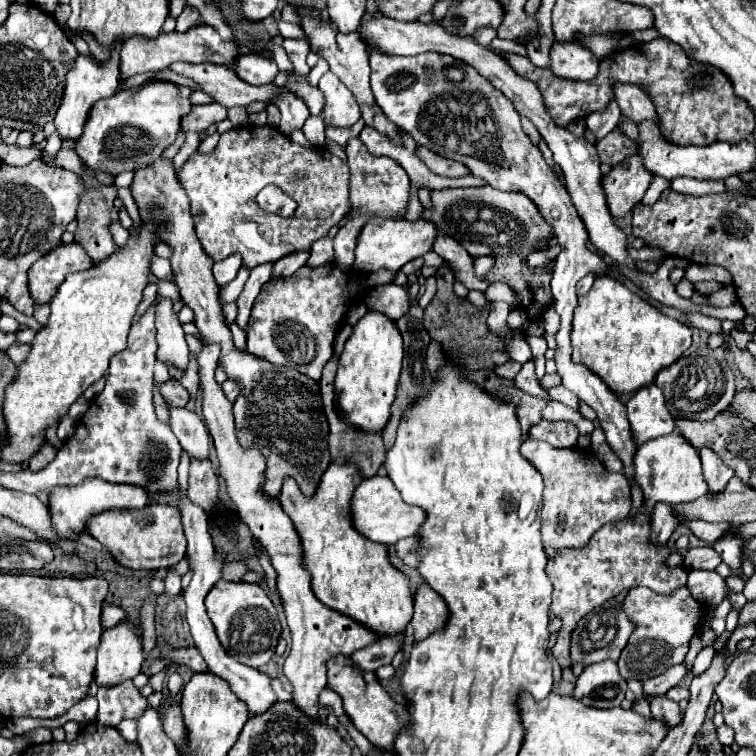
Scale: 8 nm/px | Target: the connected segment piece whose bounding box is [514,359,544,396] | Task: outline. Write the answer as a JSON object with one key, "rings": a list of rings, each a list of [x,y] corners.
{"rings":[[[529,360],[522,366],[522,370],[518,372],[518,376],[514,378],[516,380],[516,386],[528,394],[538,394],[538,396],[544,396],[544,390],[538,386],[538,380],[536,380],[535,364],[534,360]]]}

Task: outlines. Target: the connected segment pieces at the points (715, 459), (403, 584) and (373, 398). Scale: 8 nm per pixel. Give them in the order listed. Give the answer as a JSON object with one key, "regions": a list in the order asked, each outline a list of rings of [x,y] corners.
{"regions":[[[[704,446],[704,450],[698,450],[700,454],[700,460],[702,460],[702,468],[704,468],[704,478],[710,486],[710,492],[720,492],[724,490],[726,482],[734,476],[734,470],[730,470],[722,458],[714,452],[714,450],[708,450]]],[[[330,462],[314,496],[304,496],[296,486],[296,480],[284,478],[278,500],[302,540],[304,560],[312,574],[312,590],[316,598],[328,608],[348,614],[380,634],[398,634],[412,618],[410,580],[392,566],[386,544],[376,544],[354,528],[350,502],[356,484],[358,478],[352,466],[336,466]]],[[[368,310],[352,328],[350,338],[344,344],[344,352],[340,354],[338,362],[338,372],[334,380],[334,388],[338,394],[338,408],[346,416],[346,420],[352,426],[360,426],[362,430],[382,430],[390,418],[390,406],[394,402],[396,394],[396,384],[400,378],[400,368],[402,368],[402,336],[388,316]]]]}

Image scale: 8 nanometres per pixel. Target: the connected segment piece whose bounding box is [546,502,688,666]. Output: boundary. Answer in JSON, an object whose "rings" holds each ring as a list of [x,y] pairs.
{"rings":[[[642,502],[642,506],[634,516],[606,524],[598,532],[594,532],[582,550],[560,550],[560,554],[548,558],[546,574],[553,584],[550,612],[562,620],[558,640],[550,652],[558,658],[560,666],[572,666],[568,654],[570,634],[576,628],[576,624],[596,606],[636,586],[646,586],[656,594],[670,594],[672,590],[686,586],[688,570],[666,566],[668,556],[670,556],[668,544],[654,546],[652,542],[650,514],[648,510],[644,510]]]}

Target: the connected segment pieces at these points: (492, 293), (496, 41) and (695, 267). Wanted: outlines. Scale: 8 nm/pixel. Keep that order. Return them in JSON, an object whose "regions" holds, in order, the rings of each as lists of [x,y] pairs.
{"regions":[[[[492,283],[485,291],[485,297],[488,301],[505,301],[511,304],[512,309],[520,308],[512,290],[504,283]]],[[[498,37],[494,38],[490,45],[495,50],[515,53],[521,56],[526,56],[527,54],[527,50],[524,44],[520,44],[518,42],[509,41],[509,40],[503,40]]],[[[690,264],[686,268],[684,278],[690,278],[692,282],[698,280],[718,280],[722,286],[730,286],[732,284],[732,276],[728,274],[728,270],[720,268],[720,266],[704,266],[704,264]]]]}

